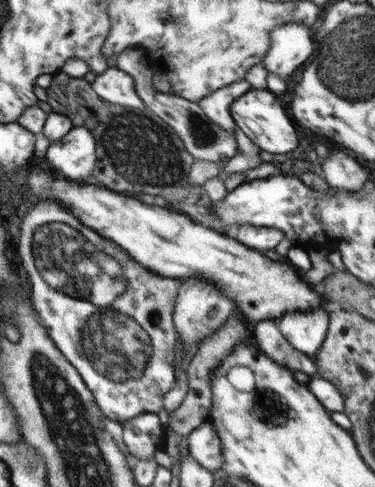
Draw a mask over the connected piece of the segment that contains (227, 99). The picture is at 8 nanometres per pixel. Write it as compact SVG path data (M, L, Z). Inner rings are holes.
M246 80L234 81L232 86L224 86L224 88L212 92L210 96L201 98L197 103L209 120L212 120L210 123L216 122L216 125L234 135L235 120L230 114L230 104L238 97L246 94L250 88L252 88L252 84Z

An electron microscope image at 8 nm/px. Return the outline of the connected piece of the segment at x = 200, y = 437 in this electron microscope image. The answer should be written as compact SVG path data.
M207 421L194 429L187 438L190 456L196 459L198 464L211 471L220 469L222 446L214 425Z

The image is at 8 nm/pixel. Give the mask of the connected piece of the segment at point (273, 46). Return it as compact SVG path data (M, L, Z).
M297 22L276 26L271 31L270 49L263 60L267 72L278 74L292 85L295 74L317 50L311 40L312 29Z

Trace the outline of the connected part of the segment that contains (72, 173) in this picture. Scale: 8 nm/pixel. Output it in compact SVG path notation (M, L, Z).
M83 126L72 127L67 135L52 141L46 153L52 168L62 172L70 180L88 178L96 164L94 138Z

